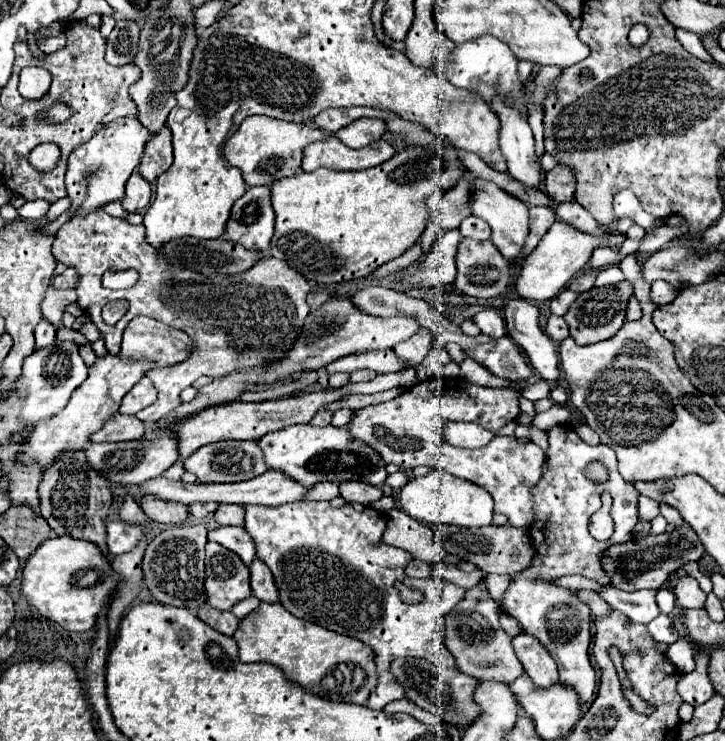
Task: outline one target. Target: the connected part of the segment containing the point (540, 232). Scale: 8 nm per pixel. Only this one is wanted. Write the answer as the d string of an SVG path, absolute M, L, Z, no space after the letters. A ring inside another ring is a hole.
M532 206L530 208L530 234L524 244L522 256L528 256L536 248L536 244L546 234L546 230L554 224L554 220L556 220L556 214L550 206Z

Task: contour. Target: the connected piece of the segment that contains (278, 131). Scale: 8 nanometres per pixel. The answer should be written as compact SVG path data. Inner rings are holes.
M250 116L246 118L240 128L228 138L224 144L224 156L226 160L242 170L242 176L248 186L264 186L272 184L280 178L294 176L300 172L304 148L316 140L326 140L330 134L308 124L294 124L294 122L282 122L270 116ZM280 158L284 164L280 168L270 168L268 160Z

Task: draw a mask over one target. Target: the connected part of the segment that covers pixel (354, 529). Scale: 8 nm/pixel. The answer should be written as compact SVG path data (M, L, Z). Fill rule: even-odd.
M292 502L284 506L246 506L246 522L244 528L252 536L260 560L272 570L276 588L280 592L280 604L294 616L320 624L328 630L334 630L344 636L352 636L374 652L376 672L378 672L378 686L370 694L366 706L372 710L382 710L388 702L398 700L404 696L404 688L394 684L394 678L388 670L390 662L398 656L414 656L424 658L432 664L454 664L452 654L444 644L444 616L464 598L466 590L434 578L424 580L406 580L404 578L404 564L410 560L410 554L382 544L386 518L382 512L374 508L364 508L356 512L350 504L344 508L332 508L328 502ZM396 582L404 582L410 588L422 592L422 602L404 604L400 600L400 592L396 590Z

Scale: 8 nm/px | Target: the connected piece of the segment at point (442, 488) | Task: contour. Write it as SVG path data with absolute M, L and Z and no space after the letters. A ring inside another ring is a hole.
M432 470L428 476L410 480L400 492L402 510L424 524L454 524L464 528L482 528L492 524L492 496L466 480L460 480L444 470Z

